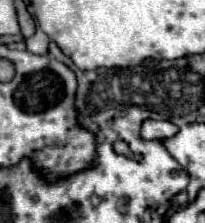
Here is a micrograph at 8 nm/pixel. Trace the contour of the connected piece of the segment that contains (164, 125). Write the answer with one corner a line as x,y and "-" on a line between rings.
146,119
142,123
142,131
140,131
140,137
150,141
150,139
158,139
158,141
164,141
172,135
178,133
178,127
170,121
154,121
154,119

